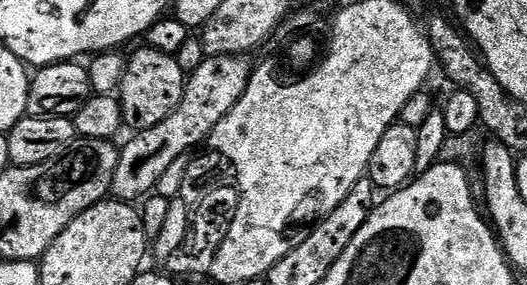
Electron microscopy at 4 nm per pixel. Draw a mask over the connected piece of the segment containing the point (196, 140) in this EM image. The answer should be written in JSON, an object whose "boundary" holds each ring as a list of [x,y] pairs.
{"boundary":[[[246,56],[207,57],[197,71],[186,78],[181,103],[157,127],[140,129],[127,146],[119,149],[119,162],[113,172],[110,196],[116,201],[139,203],[158,186],[161,175],[173,159],[188,156],[199,144],[206,142],[211,132],[233,111],[233,107],[245,95],[245,87],[253,72],[253,65]]]}

